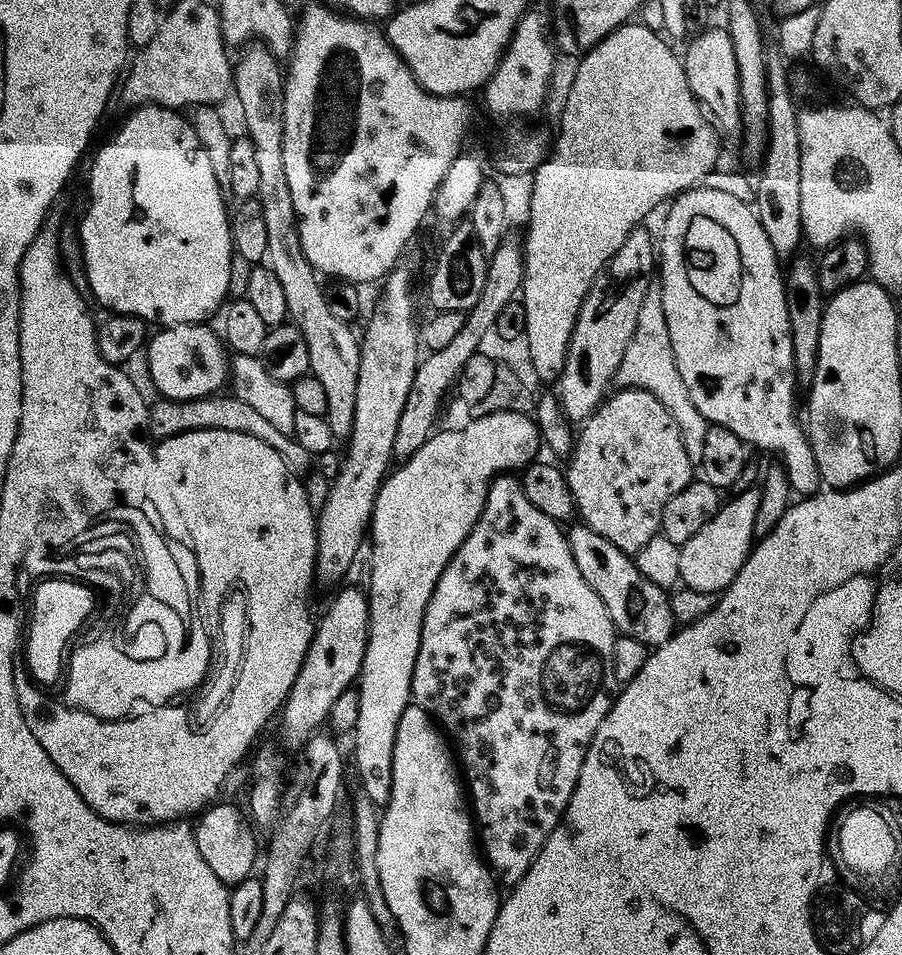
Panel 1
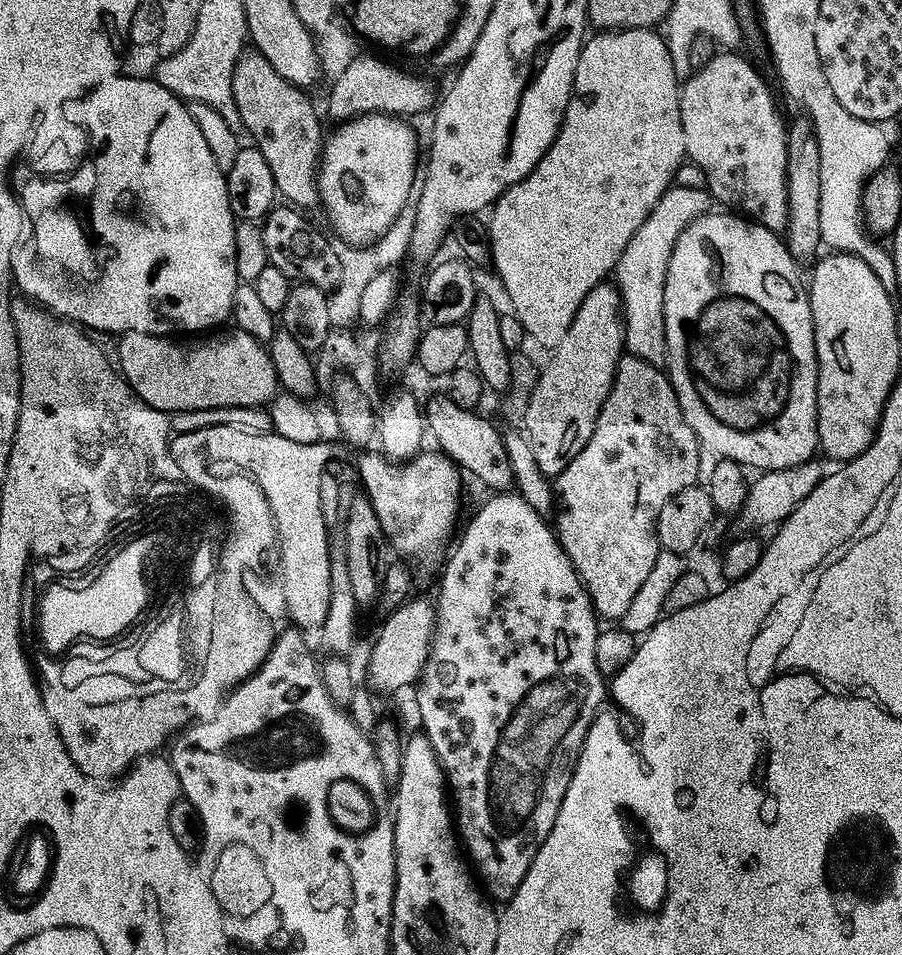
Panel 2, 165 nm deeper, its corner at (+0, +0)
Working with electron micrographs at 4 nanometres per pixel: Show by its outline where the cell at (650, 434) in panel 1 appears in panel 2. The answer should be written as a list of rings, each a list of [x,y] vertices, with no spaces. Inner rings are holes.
[[[621,356],[612,389],[586,446],[582,446],[570,466],[566,466],[566,470],[562,470],[562,474],[554,480],[557,502],[554,531],[574,570],[580,575],[597,617],[604,619],[605,616],[608,622],[619,621],[634,594],[638,594],[642,582],[646,582],[646,574],[650,574],[662,551],[656,536],[658,514],[662,506],[678,494],[678,490],[686,490],[697,483],[701,451],[702,445],[682,414],[667,371],[638,356]]]

